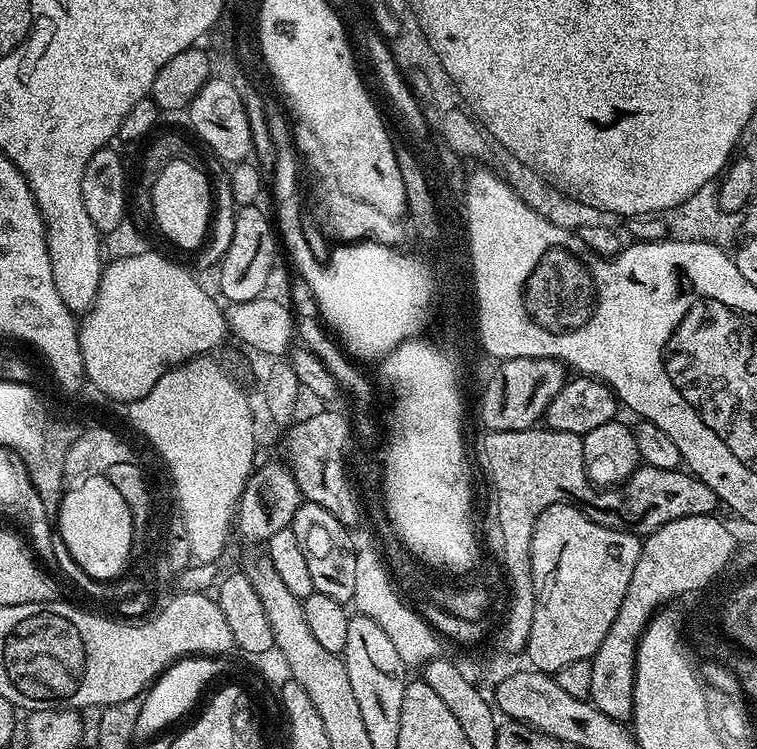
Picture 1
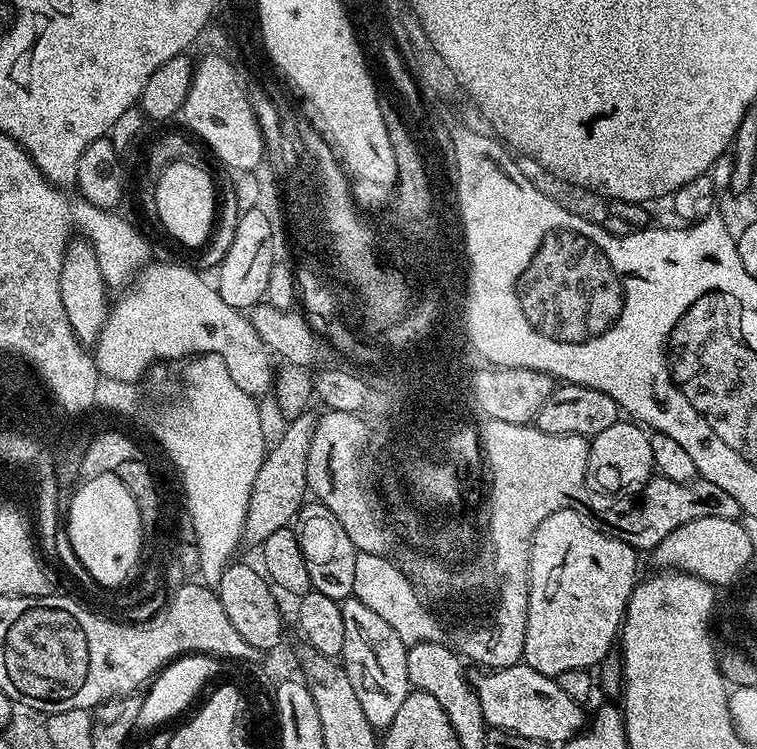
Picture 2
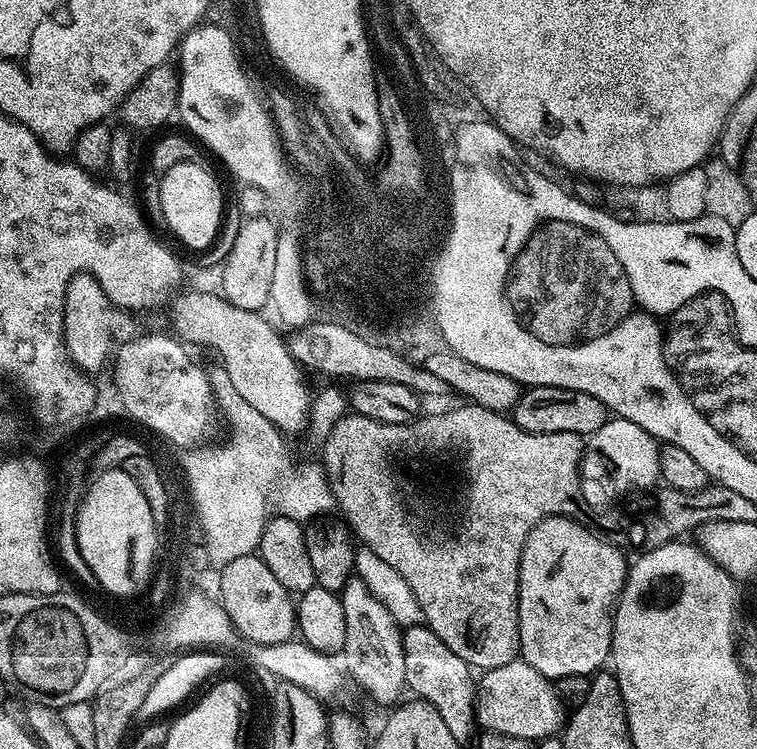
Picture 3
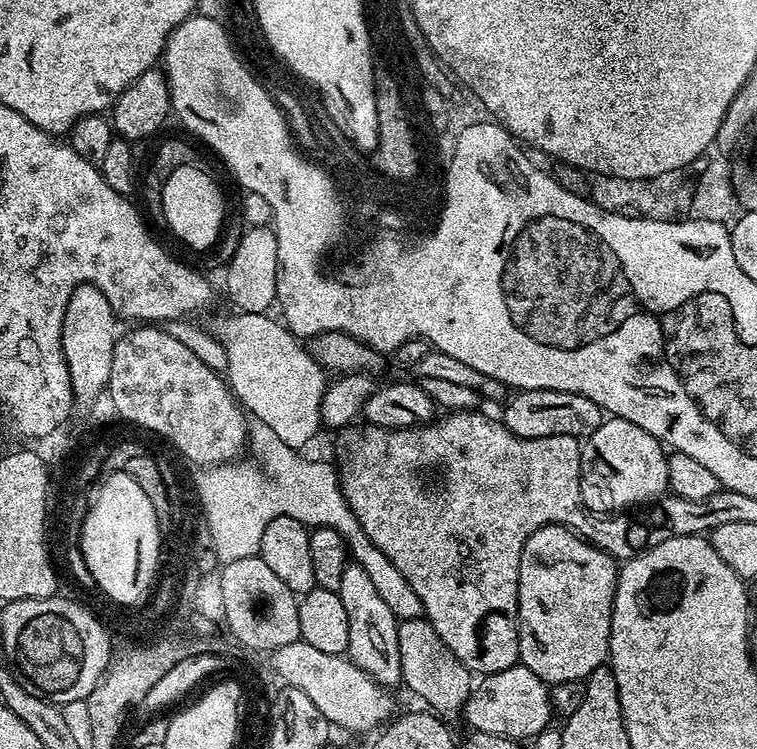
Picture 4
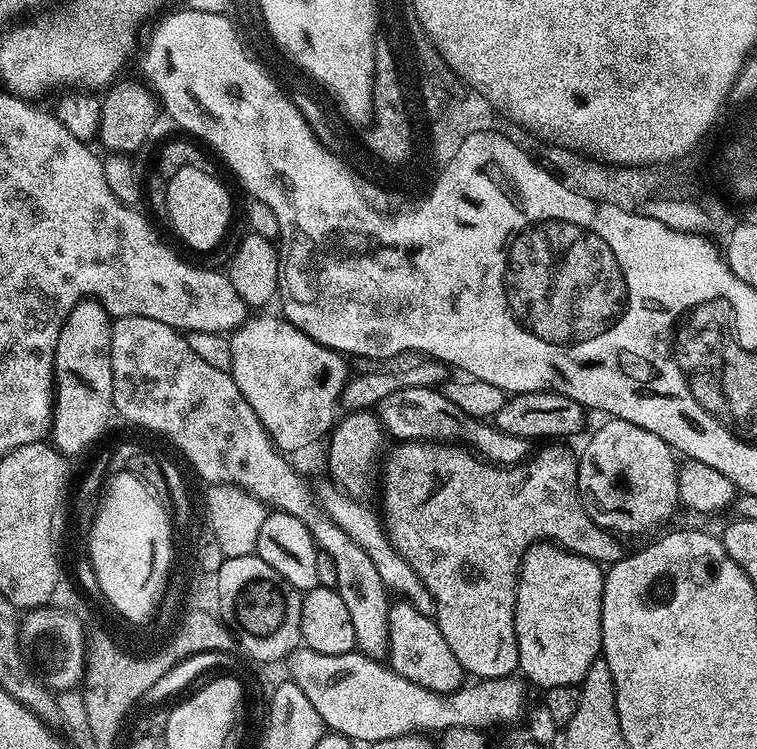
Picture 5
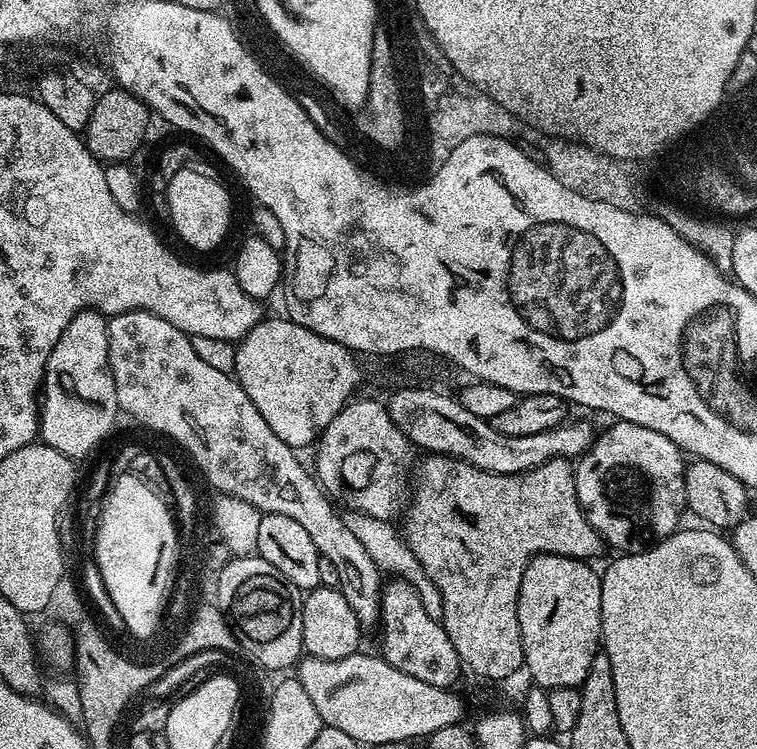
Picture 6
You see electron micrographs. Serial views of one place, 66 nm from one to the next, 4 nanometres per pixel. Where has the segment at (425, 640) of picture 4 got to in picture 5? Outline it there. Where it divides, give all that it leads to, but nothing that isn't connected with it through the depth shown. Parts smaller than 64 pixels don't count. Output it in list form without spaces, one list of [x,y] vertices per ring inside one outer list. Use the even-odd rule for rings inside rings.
[[[396,602],[388,609],[388,654],[387,663],[392,671],[402,678],[425,688],[427,692],[456,692],[466,683],[464,668],[454,658],[446,638],[438,630],[435,619],[414,610],[414,606]]]

